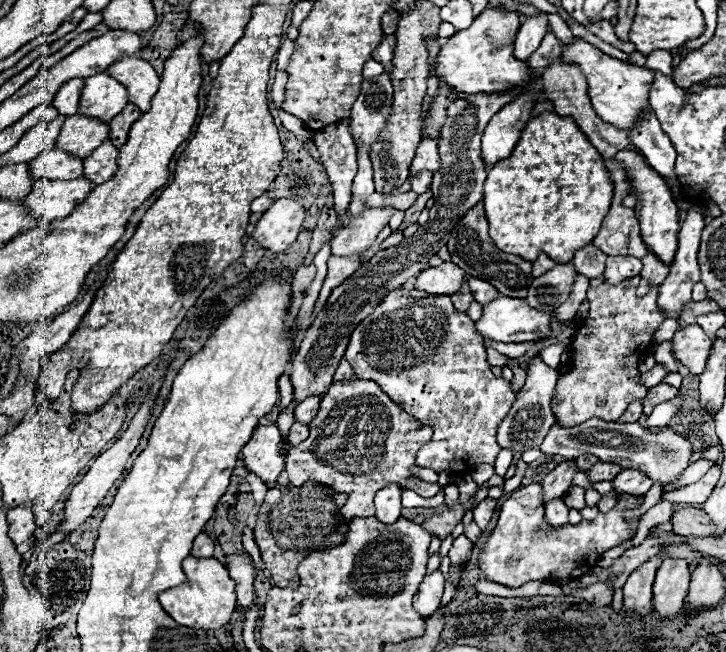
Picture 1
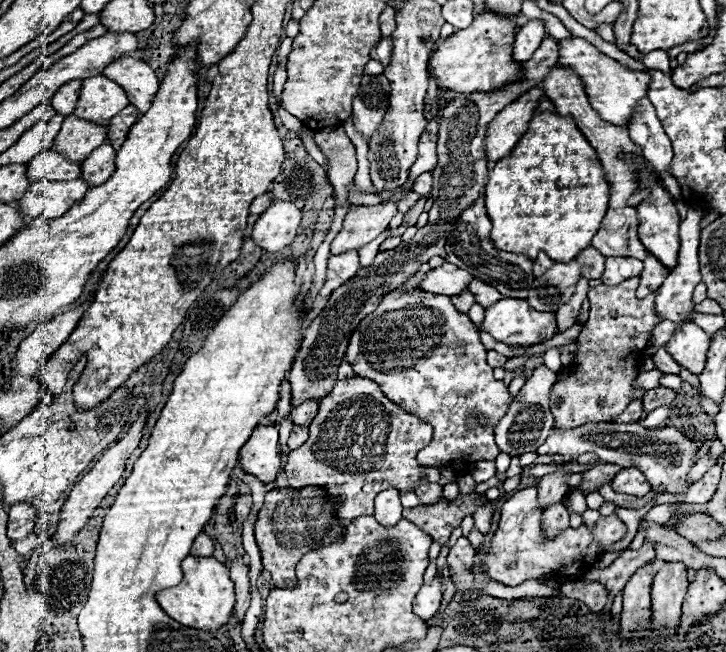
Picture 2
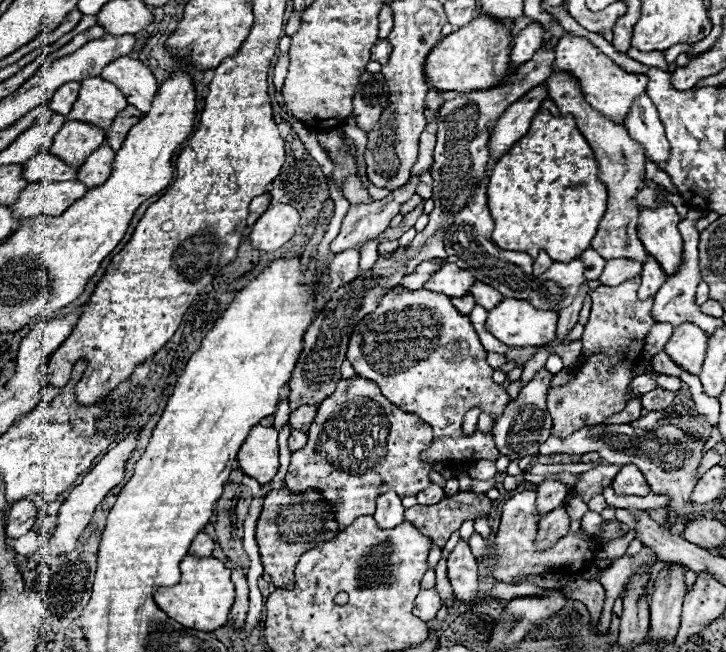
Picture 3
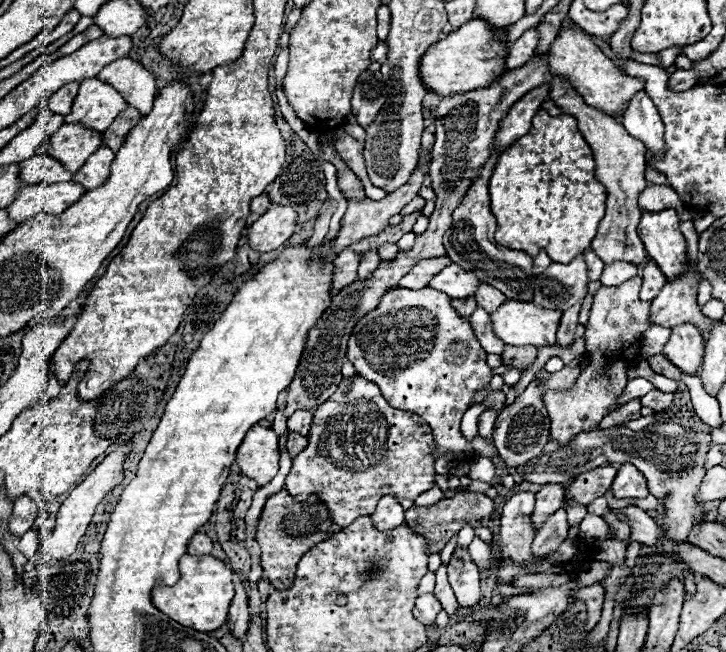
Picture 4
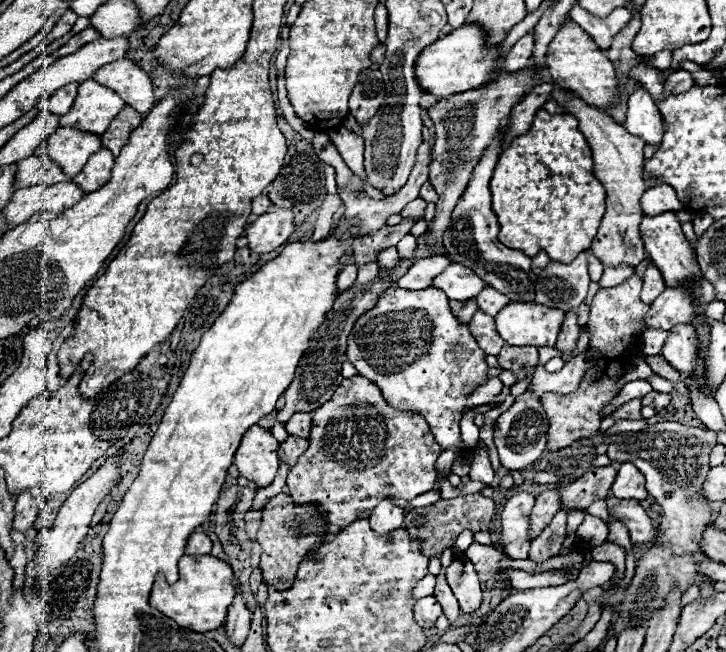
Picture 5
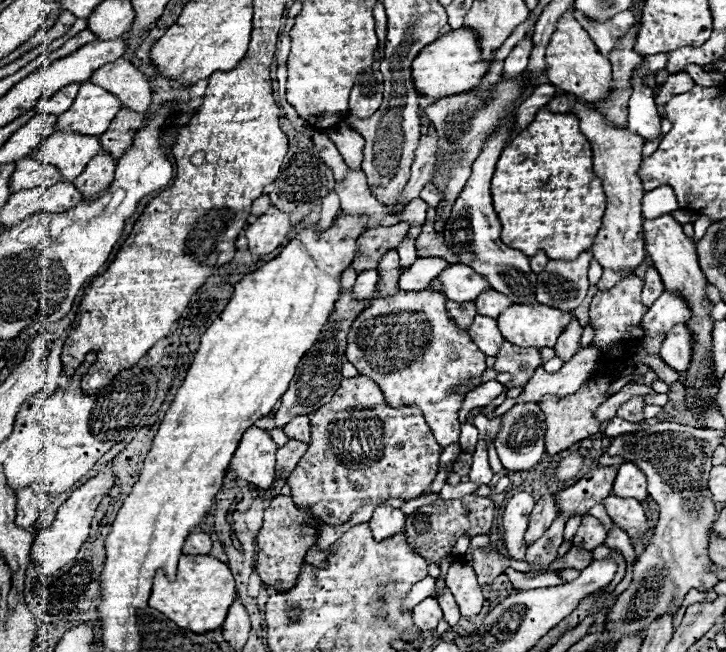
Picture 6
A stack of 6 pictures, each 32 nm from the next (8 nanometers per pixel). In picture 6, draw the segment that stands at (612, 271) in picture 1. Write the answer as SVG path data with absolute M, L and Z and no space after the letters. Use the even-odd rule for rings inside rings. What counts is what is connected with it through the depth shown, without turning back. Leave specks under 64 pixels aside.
M604 270L600 282L598 282L598 290L608 290L612 286L616 286L624 276L630 276L630 270L622 270L622 272L612 272L612 270Z

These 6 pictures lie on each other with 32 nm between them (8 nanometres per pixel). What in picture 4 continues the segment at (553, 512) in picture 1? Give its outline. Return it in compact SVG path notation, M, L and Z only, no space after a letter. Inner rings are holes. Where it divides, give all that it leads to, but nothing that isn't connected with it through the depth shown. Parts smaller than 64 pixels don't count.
M564 508L556 510L556 514L550 516L536 532L534 554L544 556L552 548L556 548L556 544L560 544L560 540L564 540L568 536L568 528L570 526L568 526L568 518L566 518L566 510Z

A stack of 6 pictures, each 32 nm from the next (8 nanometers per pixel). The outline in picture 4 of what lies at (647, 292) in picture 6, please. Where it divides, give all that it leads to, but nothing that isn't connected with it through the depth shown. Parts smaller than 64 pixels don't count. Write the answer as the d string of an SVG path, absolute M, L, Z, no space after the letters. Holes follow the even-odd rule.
M648 260L648 264L644 266L644 274L642 274L642 288L640 288L640 300L654 300L656 292L660 292L660 288L666 284L666 276L662 274L662 270L658 268L658 264L654 260Z

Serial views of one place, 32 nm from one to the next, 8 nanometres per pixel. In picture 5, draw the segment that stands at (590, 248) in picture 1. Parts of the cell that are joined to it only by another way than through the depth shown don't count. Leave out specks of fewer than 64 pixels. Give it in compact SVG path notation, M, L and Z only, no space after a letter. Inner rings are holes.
M588 252L588 273L592 282L598 282L602 276L604 266L600 264L600 260L596 260L596 256L592 256L592 252Z

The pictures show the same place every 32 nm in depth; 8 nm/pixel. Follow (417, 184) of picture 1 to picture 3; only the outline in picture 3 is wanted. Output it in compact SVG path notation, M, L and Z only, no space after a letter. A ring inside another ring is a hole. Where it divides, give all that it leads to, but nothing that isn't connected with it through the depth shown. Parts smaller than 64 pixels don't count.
M424 172L420 176L420 184L416 188L416 194L420 194L424 200L432 198L432 176L430 176L430 172Z

